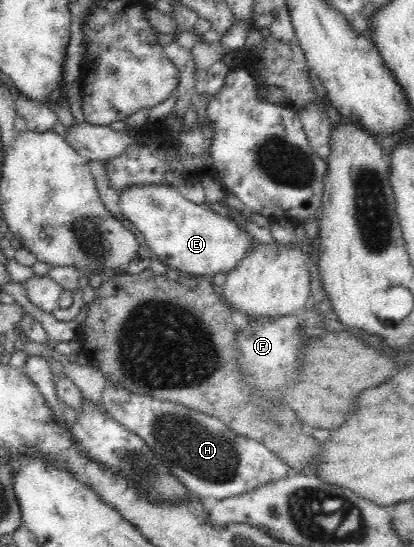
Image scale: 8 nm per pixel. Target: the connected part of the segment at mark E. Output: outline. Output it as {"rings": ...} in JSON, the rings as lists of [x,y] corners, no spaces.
{"rings":[[[150,183],[147,185],[128,185],[120,190],[120,216],[131,222],[144,237],[154,259],[160,260],[167,267],[174,268],[193,276],[216,274],[216,272],[230,272],[240,262],[246,249],[251,245],[250,236],[240,223],[232,223],[210,210],[204,204],[194,204],[183,198],[177,188],[164,183]]]}

